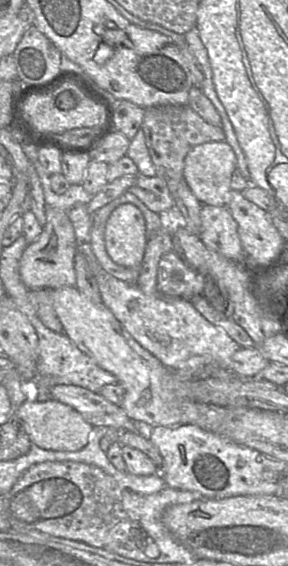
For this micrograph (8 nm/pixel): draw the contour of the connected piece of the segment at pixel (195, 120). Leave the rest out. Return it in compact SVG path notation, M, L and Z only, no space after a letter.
M188 104L146 108L141 129L144 131L146 146L155 166L157 177L166 182L173 198L177 186L181 181L185 181L184 162L192 148L203 143L225 141L226 139L221 127L207 123Z

